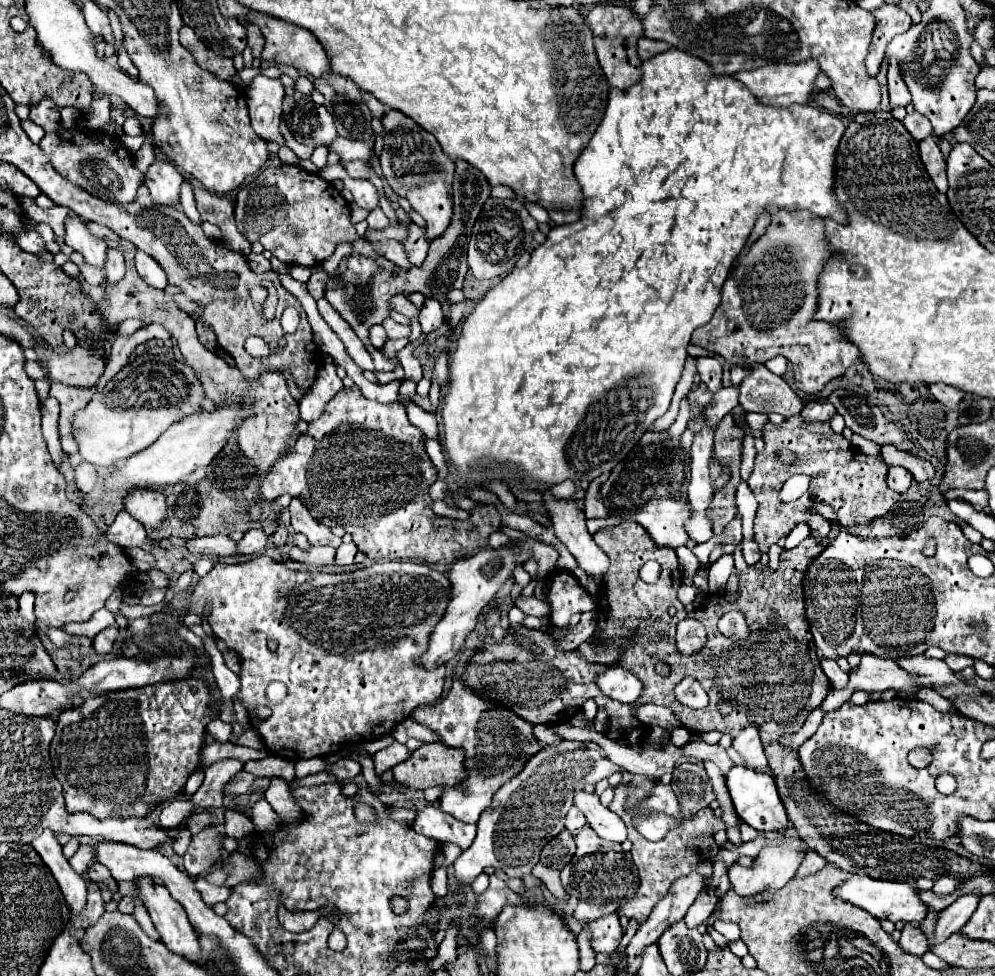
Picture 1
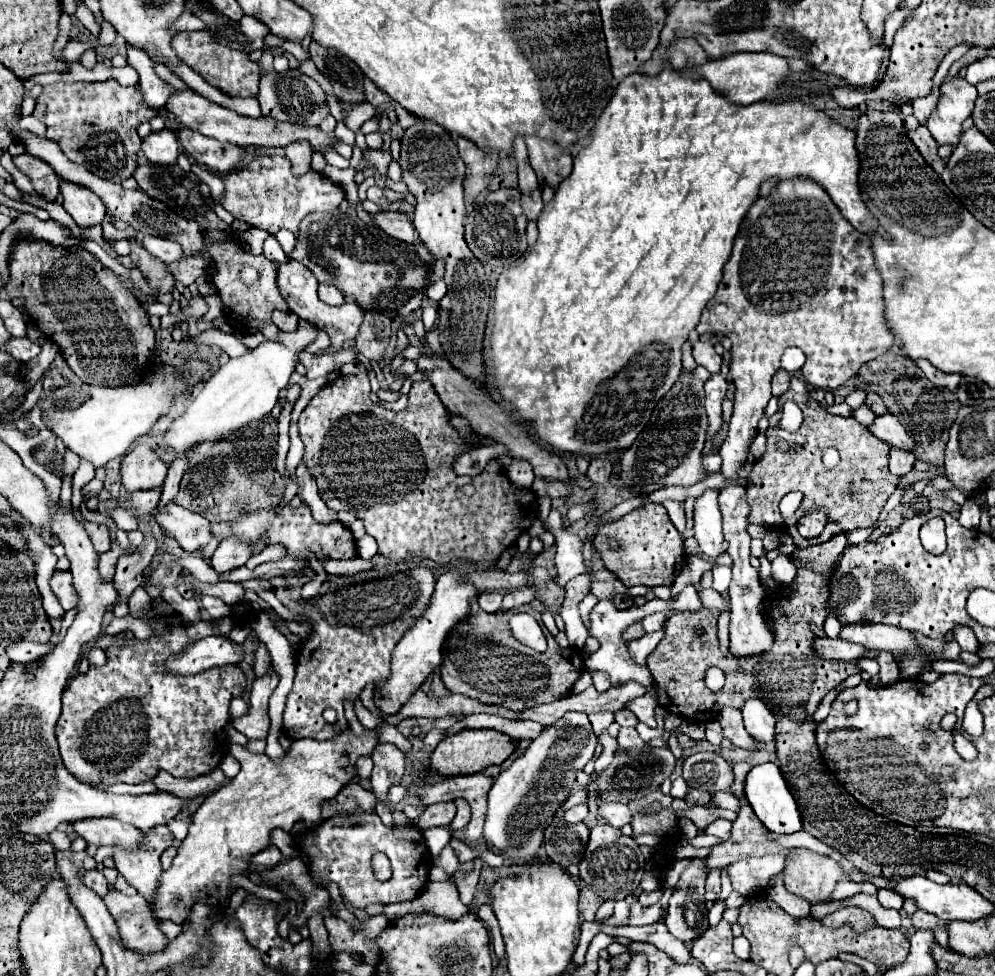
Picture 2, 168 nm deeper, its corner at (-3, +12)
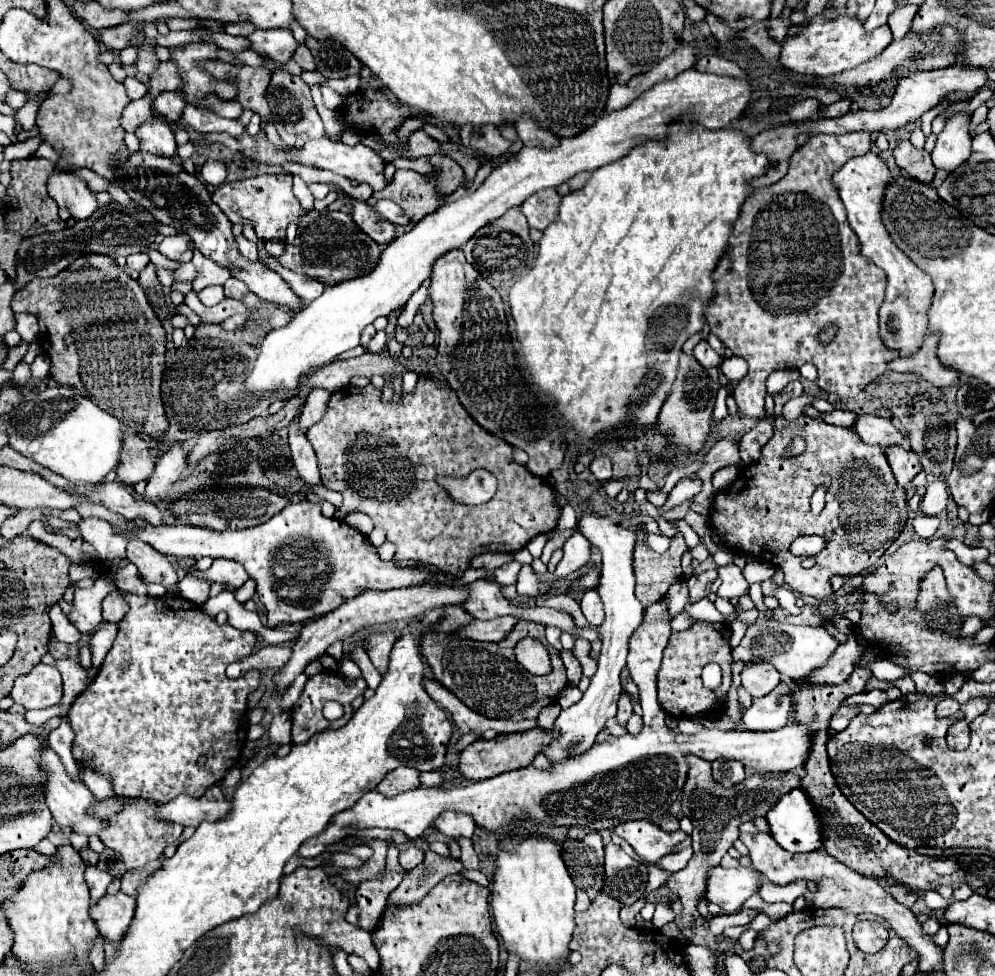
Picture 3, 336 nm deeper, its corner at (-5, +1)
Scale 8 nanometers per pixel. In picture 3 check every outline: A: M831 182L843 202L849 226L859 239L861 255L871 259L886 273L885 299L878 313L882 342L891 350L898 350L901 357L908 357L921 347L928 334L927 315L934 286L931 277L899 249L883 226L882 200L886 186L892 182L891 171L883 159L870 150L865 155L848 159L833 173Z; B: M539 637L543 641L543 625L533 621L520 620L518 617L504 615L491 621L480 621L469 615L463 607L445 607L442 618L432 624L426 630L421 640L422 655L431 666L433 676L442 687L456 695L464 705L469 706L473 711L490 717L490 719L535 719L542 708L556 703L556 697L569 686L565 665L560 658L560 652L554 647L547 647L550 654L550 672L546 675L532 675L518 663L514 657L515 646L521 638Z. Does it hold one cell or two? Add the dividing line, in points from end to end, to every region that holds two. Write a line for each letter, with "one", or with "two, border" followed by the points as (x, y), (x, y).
A: one
B: two, border (474, 619), (459, 634), (463, 637), (480, 641), (500, 640), (519, 619)

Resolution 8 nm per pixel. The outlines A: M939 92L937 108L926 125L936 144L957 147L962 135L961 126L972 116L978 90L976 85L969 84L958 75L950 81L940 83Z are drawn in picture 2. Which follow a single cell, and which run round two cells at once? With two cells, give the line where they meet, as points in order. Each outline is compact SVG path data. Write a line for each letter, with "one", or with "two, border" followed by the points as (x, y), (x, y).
A: one

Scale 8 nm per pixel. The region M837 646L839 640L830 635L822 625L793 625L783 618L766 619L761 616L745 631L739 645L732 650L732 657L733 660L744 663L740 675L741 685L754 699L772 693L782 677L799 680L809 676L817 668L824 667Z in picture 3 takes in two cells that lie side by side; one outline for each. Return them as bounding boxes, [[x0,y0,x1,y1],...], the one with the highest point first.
[[732,616,839,680],[740,662,782,699]]

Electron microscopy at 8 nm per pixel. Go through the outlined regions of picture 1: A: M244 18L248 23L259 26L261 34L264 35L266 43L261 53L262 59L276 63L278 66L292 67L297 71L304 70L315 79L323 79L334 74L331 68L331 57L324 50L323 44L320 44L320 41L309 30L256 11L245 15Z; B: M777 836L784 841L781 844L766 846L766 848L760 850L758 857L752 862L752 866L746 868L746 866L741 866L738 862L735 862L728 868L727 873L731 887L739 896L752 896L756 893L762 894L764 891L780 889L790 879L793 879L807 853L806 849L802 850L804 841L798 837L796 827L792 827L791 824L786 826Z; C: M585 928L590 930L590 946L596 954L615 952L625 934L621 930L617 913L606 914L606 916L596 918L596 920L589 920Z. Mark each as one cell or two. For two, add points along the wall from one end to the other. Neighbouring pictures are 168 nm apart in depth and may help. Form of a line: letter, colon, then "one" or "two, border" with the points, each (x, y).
A: one
B: one
C: one

